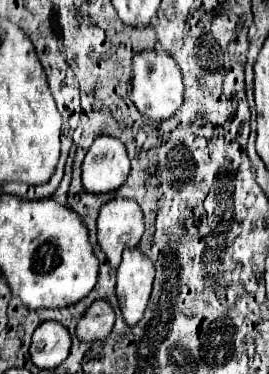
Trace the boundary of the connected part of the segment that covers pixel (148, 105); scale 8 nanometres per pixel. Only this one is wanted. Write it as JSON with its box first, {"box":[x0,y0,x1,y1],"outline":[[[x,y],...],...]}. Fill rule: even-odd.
{"box":[130,50,182,120],"outline":[[[140,50],[132,58],[132,88],[130,98],[136,104],[136,108],[150,116],[152,120],[162,120],[172,116],[182,106],[182,74],[174,58],[166,50]]]}

